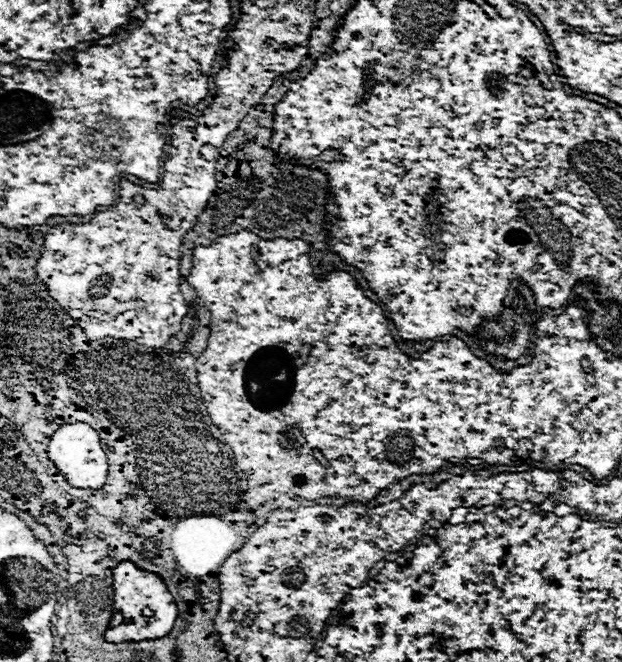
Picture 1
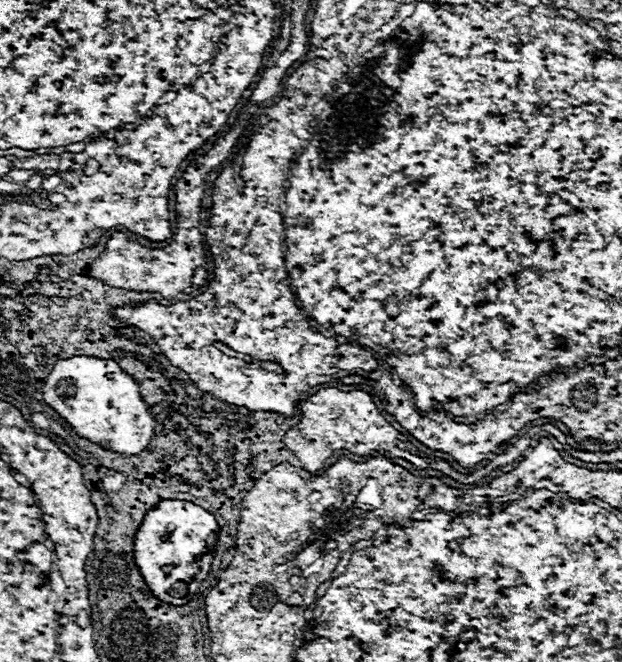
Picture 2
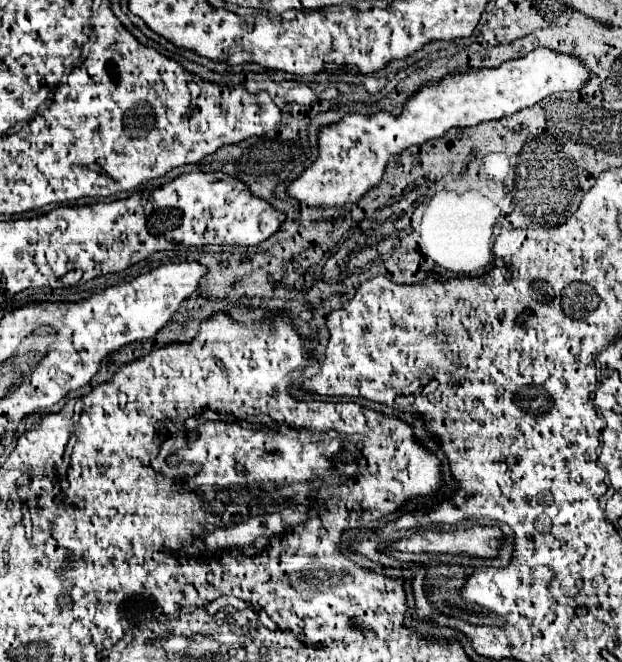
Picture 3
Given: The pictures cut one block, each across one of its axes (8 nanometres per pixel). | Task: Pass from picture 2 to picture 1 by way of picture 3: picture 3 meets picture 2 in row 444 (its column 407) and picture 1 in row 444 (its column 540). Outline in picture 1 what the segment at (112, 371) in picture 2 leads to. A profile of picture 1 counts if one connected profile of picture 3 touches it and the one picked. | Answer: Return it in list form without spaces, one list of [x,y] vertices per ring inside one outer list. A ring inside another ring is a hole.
[[[64,424],[48,442],[48,458],[56,464],[56,468],[64,474],[70,486],[74,488],[90,488],[98,490],[106,484],[108,478],[108,460],[100,446],[98,432],[92,430],[88,424]]]

